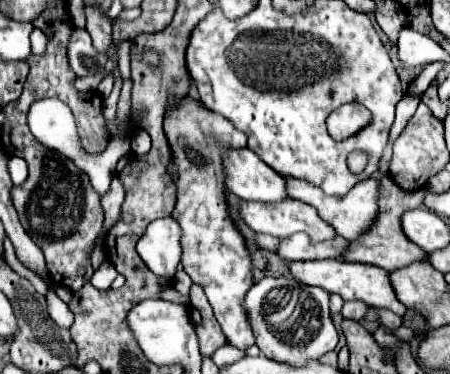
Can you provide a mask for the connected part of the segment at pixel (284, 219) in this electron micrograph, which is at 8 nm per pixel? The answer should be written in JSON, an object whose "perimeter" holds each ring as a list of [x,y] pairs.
{"perimeter":[[[239,200],[237,204],[239,208],[239,216],[241,220],[255,232],[265,232],[265,234],[271,234],[275,238],[287,238],[295,232],[307,232],[311,236],[313,242],[321,242],[321,240],[329,240],[335,236],[335,230],[331,224],[323,222],[317,214],[315,208],[311,208],[309,204],[305,202],[299,202],[299,200],[283,200],[283,202],[271,202],[271,204],[263,204],[263,202],[247,202],[247,200]]]}

